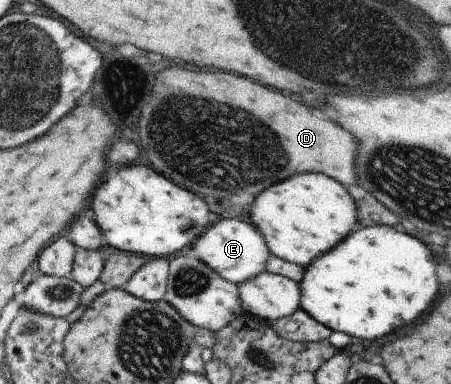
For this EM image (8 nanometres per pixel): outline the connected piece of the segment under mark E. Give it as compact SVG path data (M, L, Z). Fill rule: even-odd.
M235 218L220 220L215 226L209 226L190 248L189 254L201 258L225 280L237 284L243 284L266 272L267 258L270 254L270 250L267 250L267 240L261 234L261 230L257 226L253 226L250 220L243 222L243 220L235 220Z

